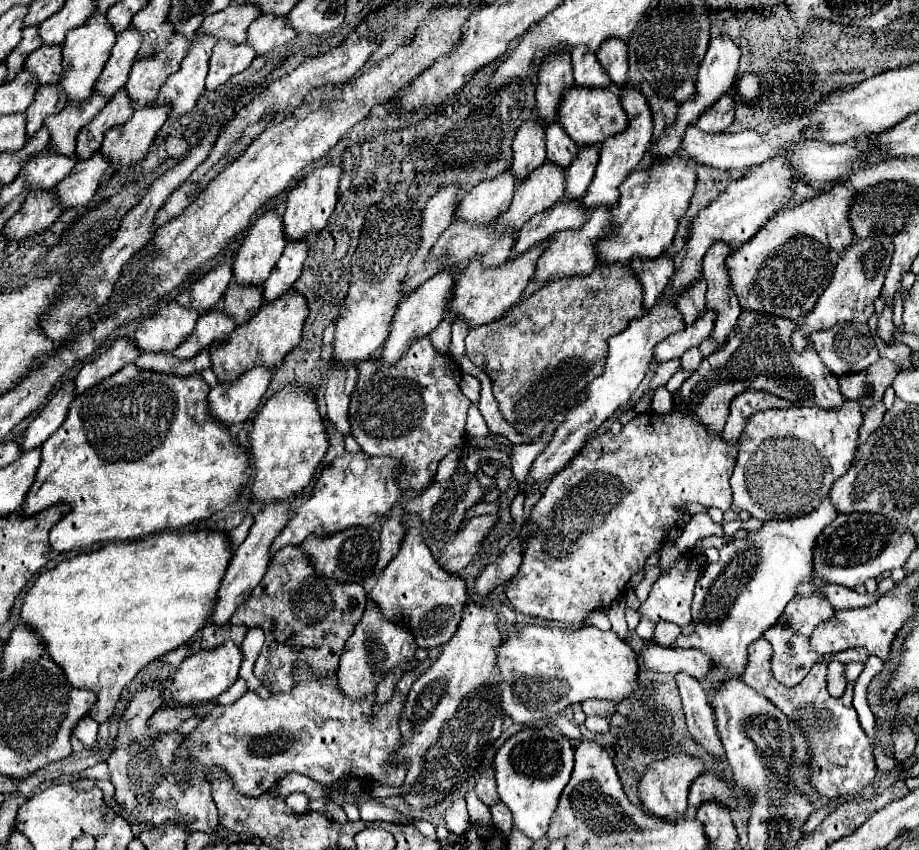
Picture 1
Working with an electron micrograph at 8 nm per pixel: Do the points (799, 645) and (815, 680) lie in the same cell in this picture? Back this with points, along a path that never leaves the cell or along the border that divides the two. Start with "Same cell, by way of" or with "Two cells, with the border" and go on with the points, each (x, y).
Two cells, with the border (788, 686), (794, 687), (794, 685), (799, 684), (809, 673), (809, 670), (812, 669), (813, 664), (816, 664), (818, 661), (828, 661)

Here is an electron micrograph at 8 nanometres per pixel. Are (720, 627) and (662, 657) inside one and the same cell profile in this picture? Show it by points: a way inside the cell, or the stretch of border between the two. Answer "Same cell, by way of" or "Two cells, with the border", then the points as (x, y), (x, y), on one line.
Two cells, with the border (669, 647), (672, 649), (694, 648), (711, 655), (715, 666), (713, 666), (712, 671), (705, 678), (699, 681)

